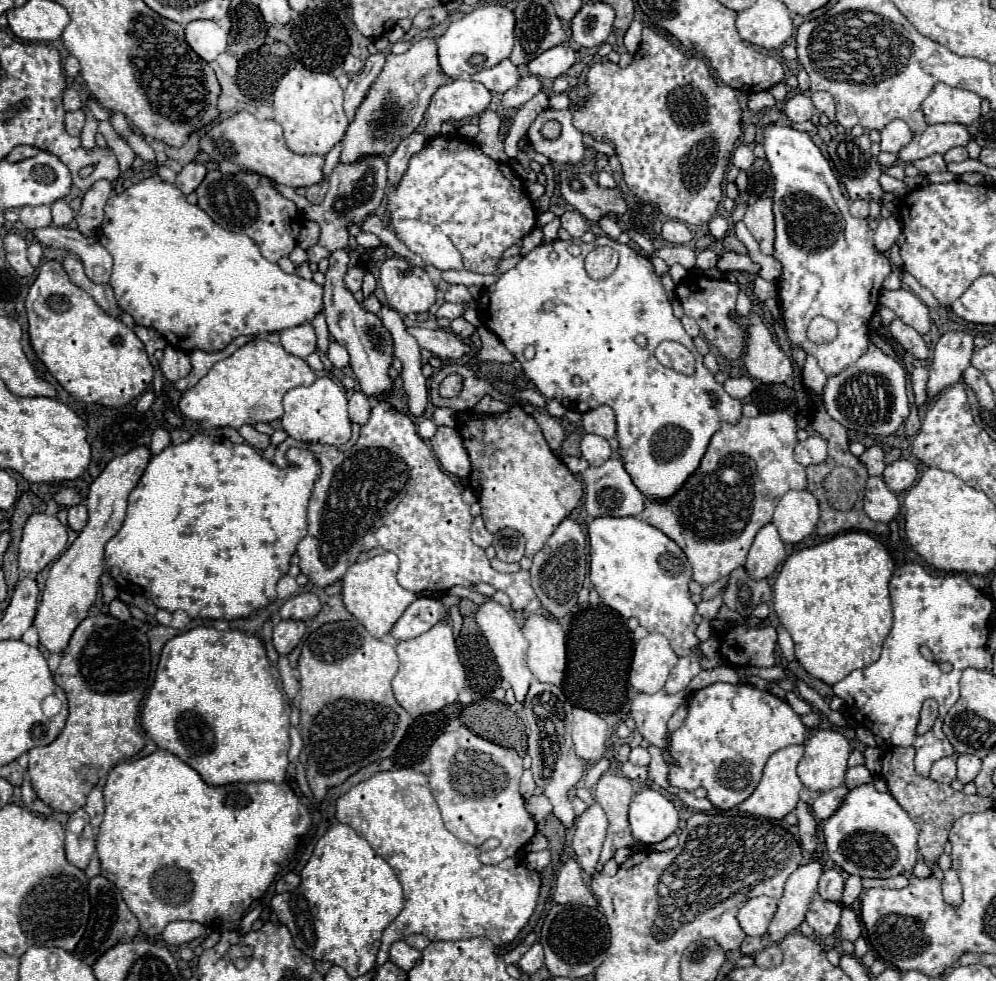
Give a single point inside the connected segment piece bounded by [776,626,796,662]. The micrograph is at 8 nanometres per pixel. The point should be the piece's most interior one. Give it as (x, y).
(785, 642)

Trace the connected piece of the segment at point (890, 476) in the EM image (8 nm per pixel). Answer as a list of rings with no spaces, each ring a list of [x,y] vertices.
[[[896,460],[886,466],[882,478],[892,492],[904,492],[914,484],[916,476],[918,476],[918,470],[910,460]]]

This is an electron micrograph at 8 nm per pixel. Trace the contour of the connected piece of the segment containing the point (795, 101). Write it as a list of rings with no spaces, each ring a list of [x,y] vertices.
[[[796,94],[790,100],[786,100],[784,114],[786,114],[786,118],[790,122],[806,122],[814,114],[814,104],[812,104],[812,100],[808,96]]]

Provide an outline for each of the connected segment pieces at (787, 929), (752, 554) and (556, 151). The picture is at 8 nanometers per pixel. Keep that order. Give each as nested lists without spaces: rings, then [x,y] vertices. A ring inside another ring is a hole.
[[[812,854],[812,860],[810,860],[808,864],[798,866],[798,868],[790,874],[790,878],[788,878],[788,882],[786,882],[786,888],[784,888],[784,896],[778,900],[778,910],[776,910],[776,914],[774,914],[774,918],[772,918],[770,928],[768,928],[768,936],[764,936],[764,938],[760,938],[760,940],[748,936],[748,938],[742,942],[742,946],[740,946],[742,954],[754,954],[754,952],[762,950],[762,940],[766,940],[766,944],[770,944],[770,942],[776,944],[776,942],[780,942],[782,938],[786,938],[790,932],[798,930],[798,926],[804,922],[806,910],[808,910],[812,898],[814,898],[816,892],[818,892],[818,880],[820,880],[822,872],[824,872],[824,868],[822,868],[818,856]]]
[[[766,524],[754,538],[744,568],[752,580],[762,580],[772,576],[778,564],[784,562],[784,558],[786,558],[786,550],[784,550],[784,542],[778,536],[776,526]]]
[[[544,110],[538,114],[534,124],[528,130],[528,140],[534,144],[534,148],[548,156],[552,162],[570,162],[576,164],[584,158],[584,142],[582,142],[582,132],[578,132],[572,126],[572,118],[568,110]],[[546,120],[556,120],[560,122],[562,130],[560,136],[554,140],[548,140],[542,136],[542,126]]]

